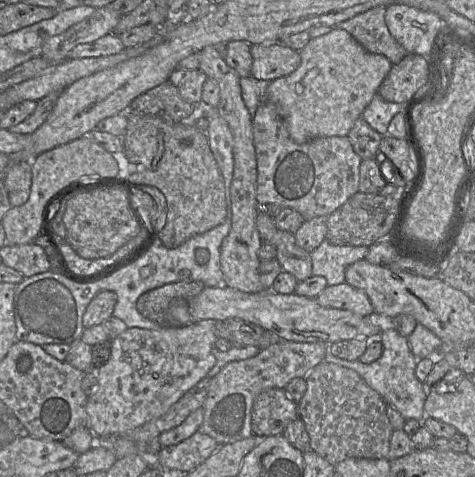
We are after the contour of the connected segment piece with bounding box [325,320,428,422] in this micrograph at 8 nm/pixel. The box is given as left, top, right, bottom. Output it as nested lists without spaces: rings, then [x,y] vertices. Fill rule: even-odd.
[[[387,320],[381,323],[380,341],[383,345],[382,355],[370,364],[362,363],[359,360],[348,361],[335,357],[329,352],[329,345],[325,361],[357,372],[372,389],[380,394],[385,403],[392,405],[405,420],[415,419],[423,422],[426,417],[424,403],[428,392],[424,383],[420,382],[415,375],[418,359],[411,351],[408,338],[397,332],[392,320]]]

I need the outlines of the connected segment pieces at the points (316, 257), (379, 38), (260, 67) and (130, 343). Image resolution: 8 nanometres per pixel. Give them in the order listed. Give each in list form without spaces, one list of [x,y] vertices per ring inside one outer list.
[[[325,239],[310,253],[312,275],[324,277],[328,286],[342,284],[347,267],[365,259],[368,252],[367,246],[338,246]]]
[[[384,6],[360,13],[335,26],[349,33],[366,51],[387,57],[392,64],[407,55],[404,47],[390,34],[385,23]]]
[[[280,43],[251,45],[251,75],[259,80],[273,81],[288,76],[300,65],[299,51]]]
[[[216,321],[159,330],[127,328],[114,338],[110,360],[98,369],[97,388],[88,396],[87,427],[96,436],[107,437],[125,434],[166,414],[215,365]]]

